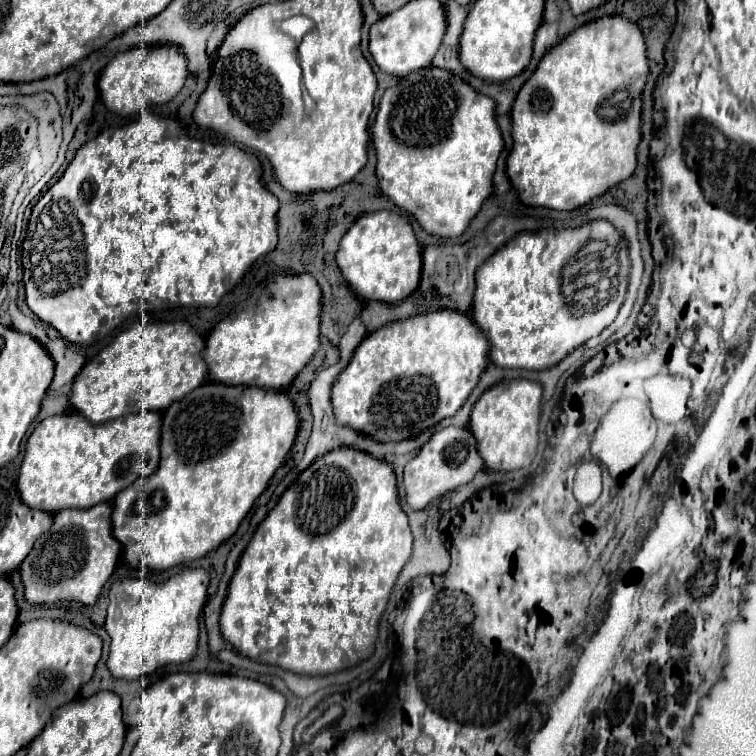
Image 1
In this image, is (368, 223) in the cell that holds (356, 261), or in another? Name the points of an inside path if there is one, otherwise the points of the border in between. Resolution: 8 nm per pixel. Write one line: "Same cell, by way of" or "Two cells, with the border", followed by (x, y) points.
Same cell, by way of (362, 252)

